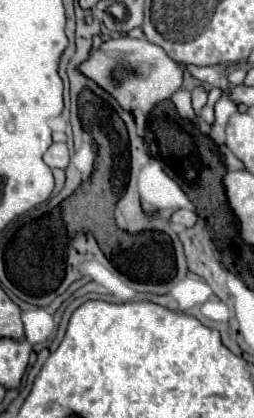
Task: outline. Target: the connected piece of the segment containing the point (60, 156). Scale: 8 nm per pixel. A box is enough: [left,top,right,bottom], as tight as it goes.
[44,142,68,168]

